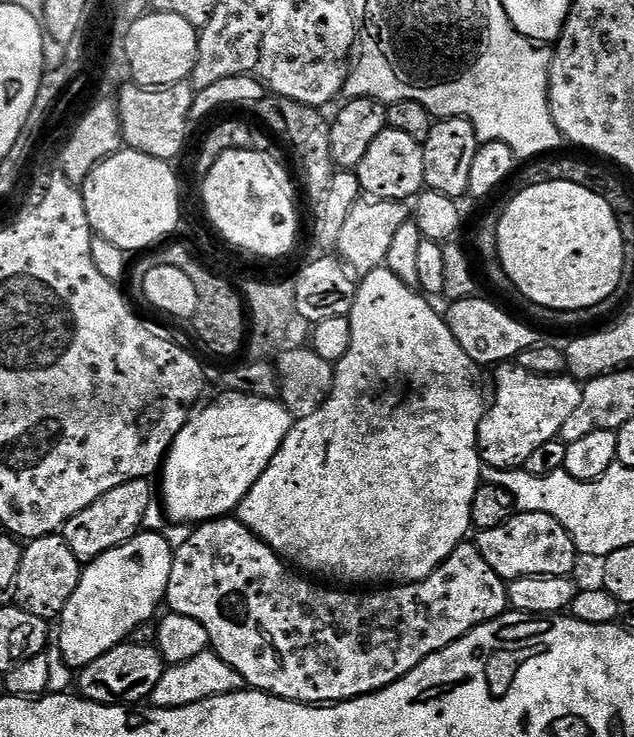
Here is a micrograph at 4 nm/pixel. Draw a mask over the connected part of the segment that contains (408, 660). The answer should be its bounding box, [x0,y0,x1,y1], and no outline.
[166,518,509,706]

